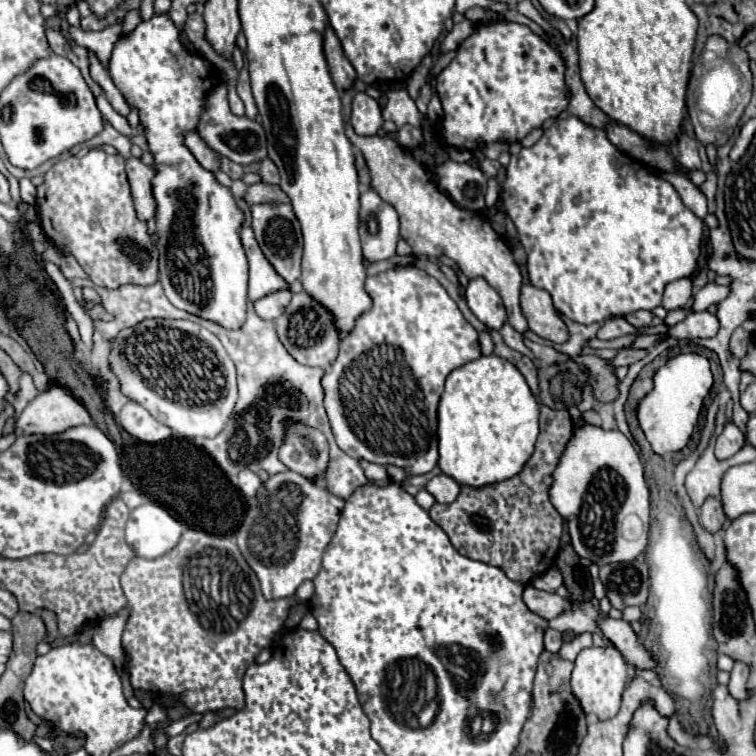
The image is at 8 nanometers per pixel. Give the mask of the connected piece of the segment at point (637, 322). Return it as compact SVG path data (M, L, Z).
M637 310L635 314L627 314L625 320L627 320L631 326L645 328L645 326L651 326L651 322L653 322L653 312L649 312L649 310Z

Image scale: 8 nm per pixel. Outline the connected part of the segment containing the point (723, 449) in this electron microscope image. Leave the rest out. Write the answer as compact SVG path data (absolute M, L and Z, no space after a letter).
M727 422L723 432L717 436L717 444L715 444L715 456L719 460L731 458L733 454L737 454L741 448L745 446L745 434L733 424Z

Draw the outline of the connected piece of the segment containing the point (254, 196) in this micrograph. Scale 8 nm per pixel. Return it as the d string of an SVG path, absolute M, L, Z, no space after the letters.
M263 182L249 186L243 200L249 206L261 204L261 202L289 202L289 198L283 194L283 190L279 190L279 186L271 186L271 184L263 184Z

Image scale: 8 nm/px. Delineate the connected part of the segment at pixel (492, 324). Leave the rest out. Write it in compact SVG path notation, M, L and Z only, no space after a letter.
M475 278L469 282L465 290L465 300L471 312L489 330L501 330L503 324L507 322L507 312L505 312L501 296L483 278Z

